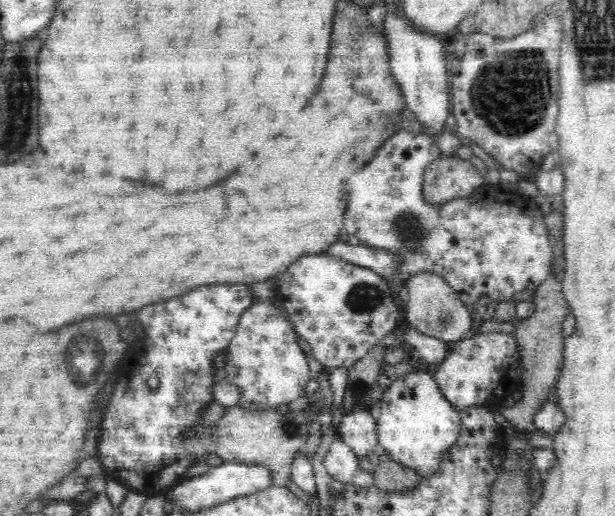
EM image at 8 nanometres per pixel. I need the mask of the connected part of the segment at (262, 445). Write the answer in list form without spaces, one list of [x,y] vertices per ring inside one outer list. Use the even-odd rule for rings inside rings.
[[[238,405],[229,406],[224,415],[213,425],[213,435],[215,435],[213,458],[216,462],[262,464],[270,468],[274,485],[288,488],[291,482],[291,465],[294,456],[308,439],[307,411],[308,408],[294,414],[285,409],[246,411]]]

